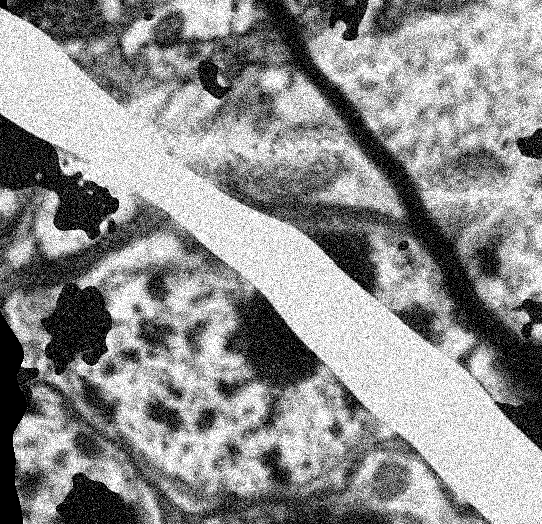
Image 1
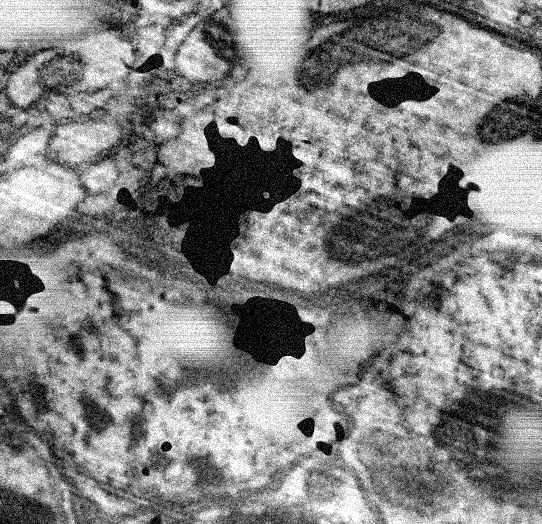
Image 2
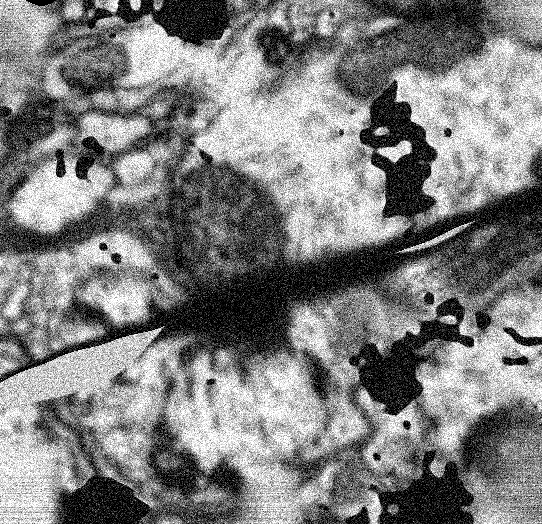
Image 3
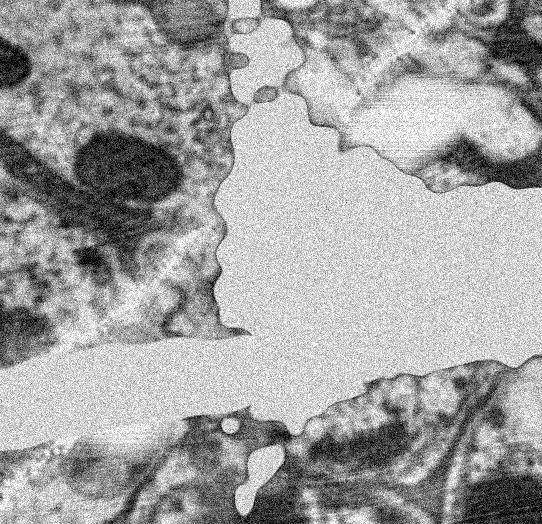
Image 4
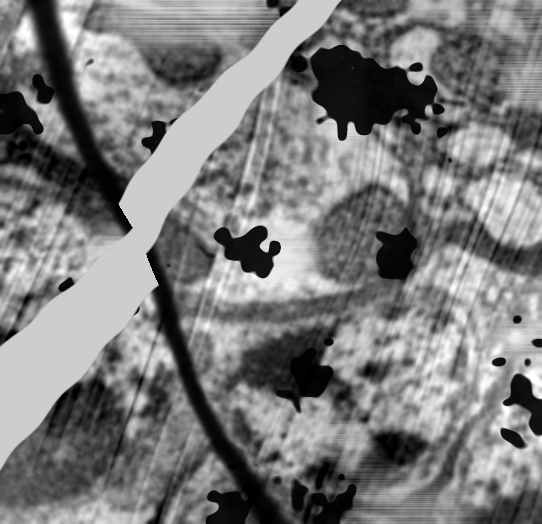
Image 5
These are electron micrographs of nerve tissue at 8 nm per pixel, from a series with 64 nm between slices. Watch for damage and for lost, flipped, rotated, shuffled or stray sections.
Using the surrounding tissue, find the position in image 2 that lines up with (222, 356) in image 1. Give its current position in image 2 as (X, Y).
(161, 358)

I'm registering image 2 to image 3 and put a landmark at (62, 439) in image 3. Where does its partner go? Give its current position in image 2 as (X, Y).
(35, 449)

